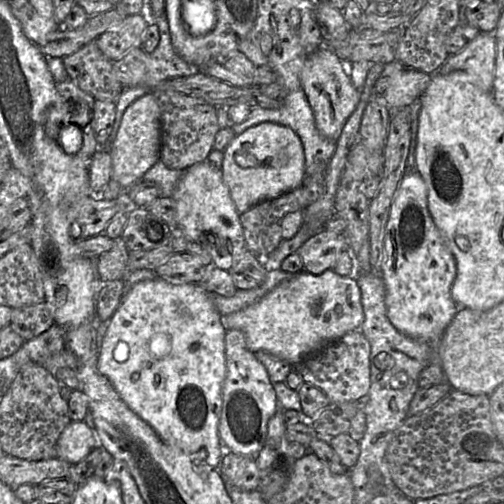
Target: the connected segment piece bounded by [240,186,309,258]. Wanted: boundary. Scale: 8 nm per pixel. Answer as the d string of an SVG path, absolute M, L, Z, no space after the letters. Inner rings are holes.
M300 186L275 199L262 201L240 214L246 250L257 258L270 256L283 240L283 218L308 206L308 191Z

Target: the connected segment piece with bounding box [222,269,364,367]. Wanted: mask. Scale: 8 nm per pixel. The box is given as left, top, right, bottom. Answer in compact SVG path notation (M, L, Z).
M328 269L320 275L313 275L306 271L293 273L254 304L222 316L227 330L236 329L243 332L246 346L251 352L270 353L287 361L293 367L326 344L341 338L348 332L359 330L363 319L361 290L357 281L350 276L340 276L333 269Z

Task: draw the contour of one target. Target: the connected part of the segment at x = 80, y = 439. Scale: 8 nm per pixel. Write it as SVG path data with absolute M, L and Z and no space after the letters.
M71 421L56 443L56 457L74 465L87 457L97 445L97 437L84 421Z

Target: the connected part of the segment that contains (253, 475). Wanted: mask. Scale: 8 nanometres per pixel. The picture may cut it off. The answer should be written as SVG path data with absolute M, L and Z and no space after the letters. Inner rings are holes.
M229 452L222 458L220 473L224 482L243 491L259 490L260 475L255 458Z

